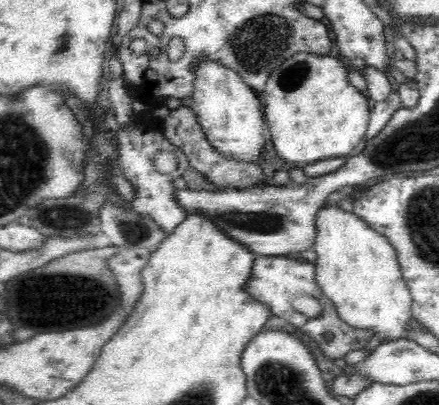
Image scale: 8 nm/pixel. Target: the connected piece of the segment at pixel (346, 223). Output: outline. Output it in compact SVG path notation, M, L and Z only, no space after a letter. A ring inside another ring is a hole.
M326 203L322 206L315 215L315 224L317 227L315 278L324 295L336 306L340 318L352 327L374 331L374 335L381 337L382 342L406 337L408 325L413 324L411 317L413 299L402 276L396 248L390 244L390 240L378 230L370 228L366 221L356 216L354 212L344 211L336 204Z

